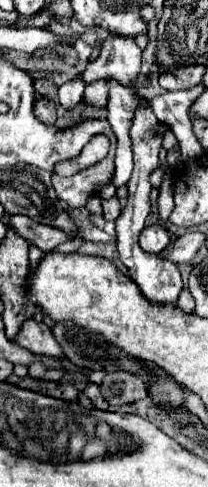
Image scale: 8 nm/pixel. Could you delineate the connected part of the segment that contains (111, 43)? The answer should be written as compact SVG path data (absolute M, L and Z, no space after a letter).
M108 35L96 61L90 61L82 71L82 81L90 85L96 79L116 79L128 85L140 71L142 49L132 37Z

